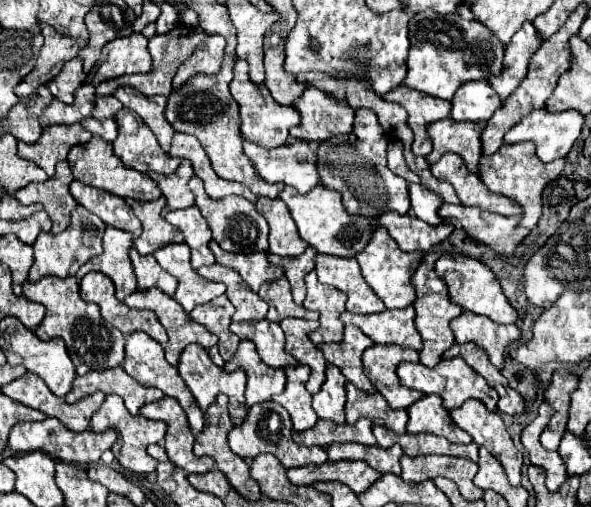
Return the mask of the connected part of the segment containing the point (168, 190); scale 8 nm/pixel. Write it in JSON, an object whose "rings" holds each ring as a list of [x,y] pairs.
{"rings":[[[182,161],[178,171],[174,171],[172,175],[156,175],[156,173],[148,173],[156,183],[158,187],[162,189],[164,197],[168,199],[166,207],[164,207],[164,215],[168,211],[174,211],[174,209],[186,209],[190,205],[194,205],[194,193],[188,189],[188,181],[192,179],[194,171],[192,171],[192,163],[190,161]]]}

